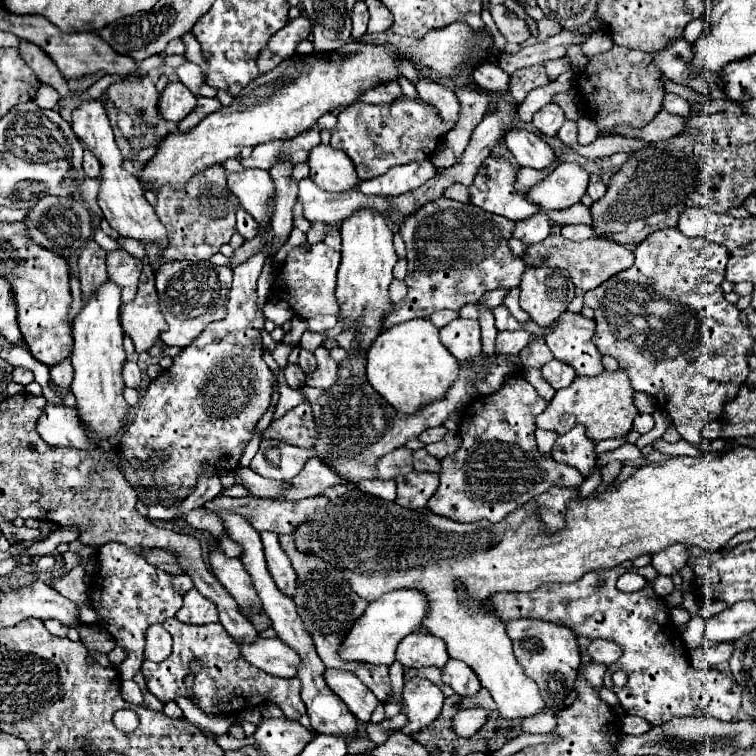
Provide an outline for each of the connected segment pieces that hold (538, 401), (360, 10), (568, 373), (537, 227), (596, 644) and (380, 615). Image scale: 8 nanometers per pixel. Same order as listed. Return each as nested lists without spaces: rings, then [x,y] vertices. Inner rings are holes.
[[[520,374],[510,376],[500,392],[474,398],[462,412],[458,426],[462,444],[456,454],[440,462],[440,486],[428,500],[428,508],[456,522],[500,522],[554,484],[580,486],[584,476],[580,476],[576,468],[544,456],[536,446],[536,416],[542,414],[546,406],[548,400]]]
[[[356,2],[356,8],[352,10],[352,38],[360,38],[362,34],[366,34],[366,26],[368,26],[368,8],[364,2]]]
[[[550,360],[548,364],[542,366],[542,376],[554,390],[560,390],[560,388],[572,384],[572,380],[576,378],[576,372],[570,366],[566,366],[564,362]]]
[[[546,210],[536,212],[534,216],[530,216],[528,220],[520,220],[514,226],[514,236],[520,238],[524,244],[534,244],[544,240],[552,230],[552,224],[548,220]]]
[[[592,640],[590,646],[588,646],[588,654],[592,658],[592,662],[598,662],[598,664],[604,664],[604,666],[610,666],[612,662],[616,662],[620,658],[620,648],[610,642],[610,640]]]
[[[400,588],[400,590],[382,594],[378,600],[370,602],[366,612],[360,616],[360,620],[356,620],[354,628],[348,632],[348,638],[344,638],[340,656],[344,660],[358,660],[358,662],[390,666],[394,662],[396,646],[408,634],[420,630],[426,612],[428,612],[428,598],[420,590]]]

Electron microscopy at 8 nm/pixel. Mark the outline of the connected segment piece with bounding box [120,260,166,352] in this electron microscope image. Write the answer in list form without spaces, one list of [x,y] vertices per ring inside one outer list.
[[[144,260],[144,270],[138,284],[138,294],[132,302],[122,306],[120,324],[136,346],[136,352],[146,352],[166,328],[166,320],[158,310],[158,296],[154,288],[154,270]]]

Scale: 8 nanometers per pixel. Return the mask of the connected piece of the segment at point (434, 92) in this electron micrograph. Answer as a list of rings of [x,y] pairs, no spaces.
[[[420,76],[416,90],[420,94],[420,98],[424,102],[428,102],[432,108],[438,110],[440,120],[448,122],[448,124],[458,124],[460,120],[460,102],[454,96],[454,92],[450,92],[448,88],[440,86],[438,82]]]

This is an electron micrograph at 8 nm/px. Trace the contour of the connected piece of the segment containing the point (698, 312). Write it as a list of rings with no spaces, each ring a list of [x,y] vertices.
[[[664,228],[652,232],[634,250],[636,262],[632,268],[618,272],[604,284],[584,294],[584,306],[594,310],[596,334],[594,346],[600,354],[616,358],[630,376],[632,388],[636,392],[646,392],[656,396],[660,408],[668,412],[672,424],[692,446],[704,442],[702,430],[720,420],[724,404],[736,396],[742,378],[734,376],[734,368],[748,368],[748,354],[752,352],[754,338],[746,326],[740,326],[740,310],[724,298],[720,288],[726,272],[728,250],[722,244],[712,244],[704,238],[688,238],[678,228]]]

